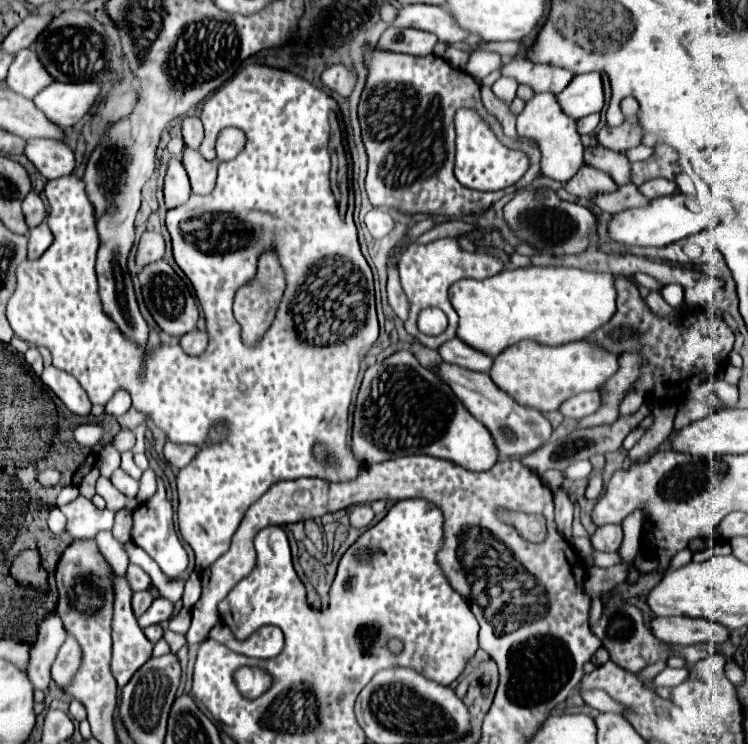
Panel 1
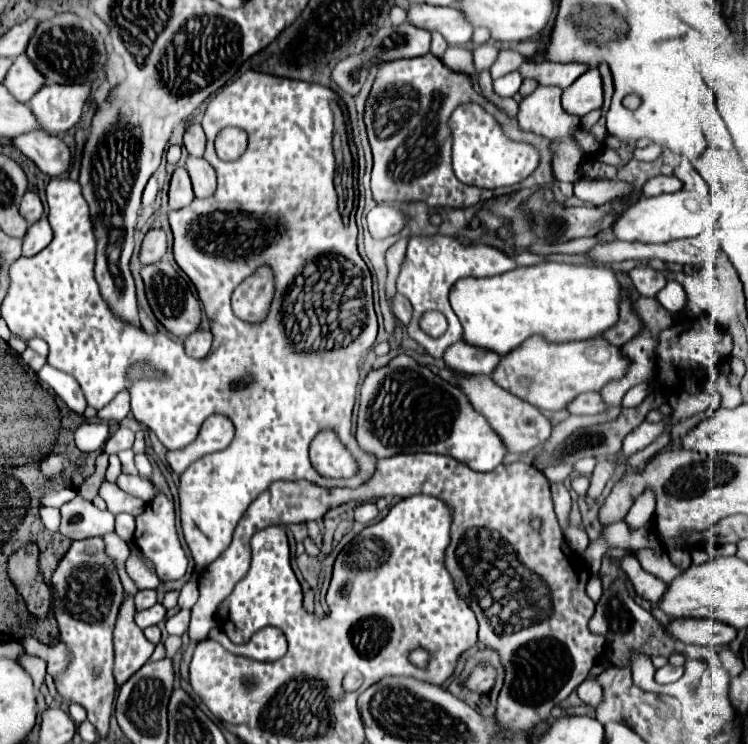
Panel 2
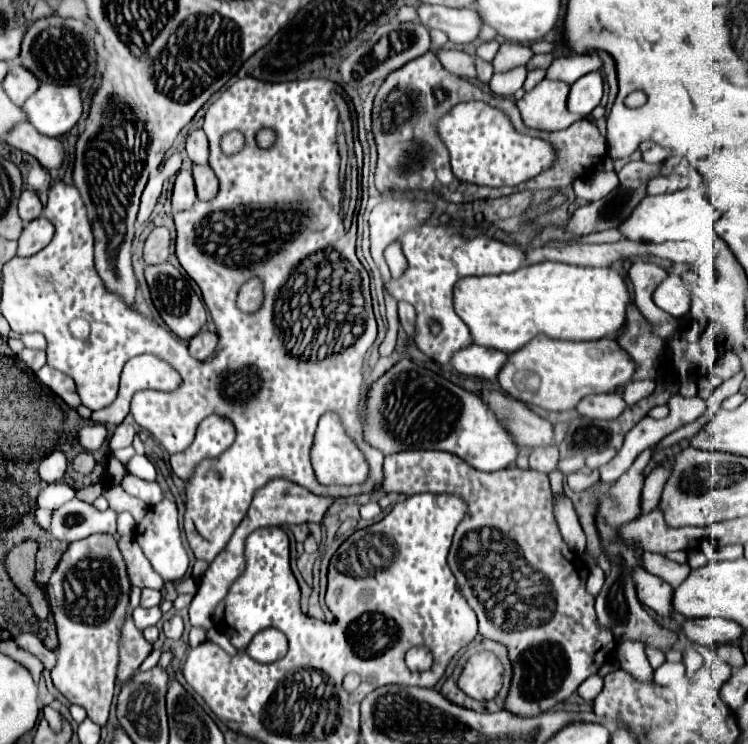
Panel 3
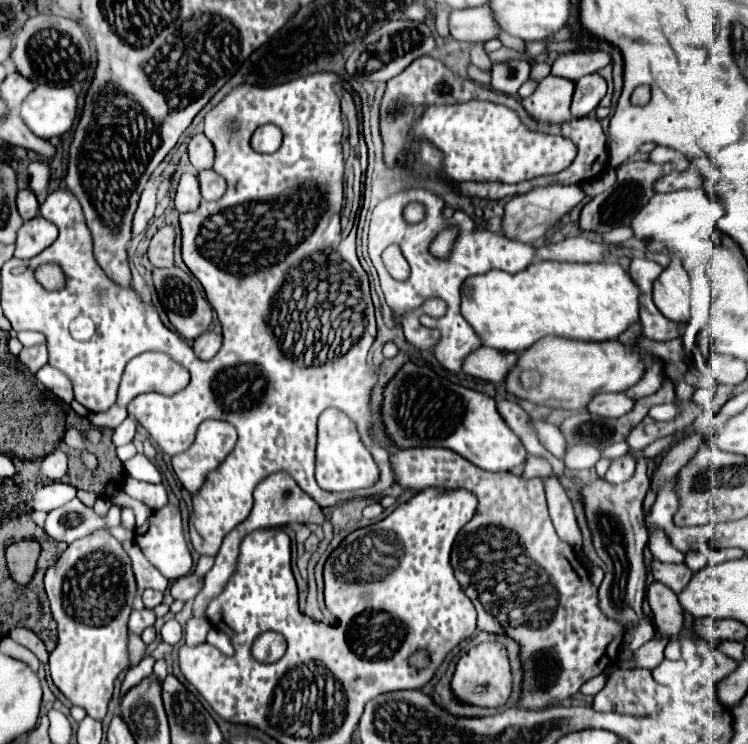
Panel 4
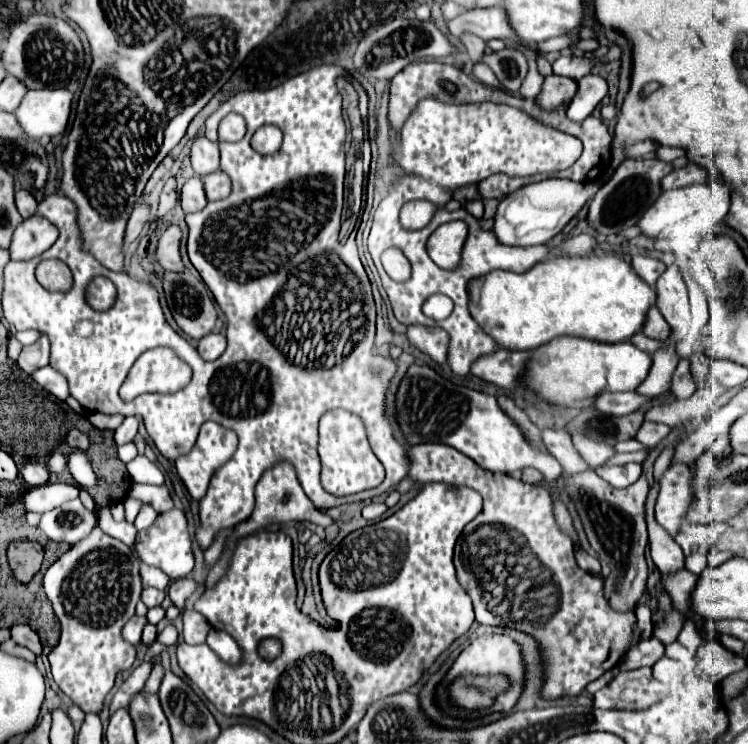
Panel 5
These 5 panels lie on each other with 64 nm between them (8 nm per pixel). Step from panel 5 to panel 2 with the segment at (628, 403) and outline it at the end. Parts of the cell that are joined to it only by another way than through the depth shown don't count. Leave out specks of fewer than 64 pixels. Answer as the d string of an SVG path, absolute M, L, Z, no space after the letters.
M598 392L580 394L568 406L568 412L570 414L602 414L606 410L608 410L608 406L606 406L606 402L602 400L602 396Z

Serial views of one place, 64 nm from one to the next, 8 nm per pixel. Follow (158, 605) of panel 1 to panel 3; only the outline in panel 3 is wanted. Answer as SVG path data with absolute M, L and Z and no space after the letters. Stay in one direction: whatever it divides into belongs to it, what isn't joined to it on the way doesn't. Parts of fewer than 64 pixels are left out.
M154 606L154 608L136 608L132 612L132 620L134 620L138 630L144 630L144 628L156 624L160 618L162 618L162 612L160 612L158 606Z

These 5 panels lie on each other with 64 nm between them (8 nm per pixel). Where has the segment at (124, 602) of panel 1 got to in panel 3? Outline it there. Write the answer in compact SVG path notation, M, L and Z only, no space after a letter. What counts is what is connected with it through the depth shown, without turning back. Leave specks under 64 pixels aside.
M128 610L126 624L122 628L122 638L120 638L120 668L118 668L120 682L126 682L140 668L144 658L152 652L152 644L148 644L142 632L132 624L130 614L132 610Z

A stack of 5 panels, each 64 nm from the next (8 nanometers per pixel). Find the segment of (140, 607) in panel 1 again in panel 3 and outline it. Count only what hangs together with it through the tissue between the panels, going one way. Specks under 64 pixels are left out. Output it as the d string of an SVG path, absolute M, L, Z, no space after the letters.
M142 590L142 602L140 602L140 606L142 608L152 608L152 606L158 606L160 604L160 600L162 600L162 594L158 592L158 590Z

